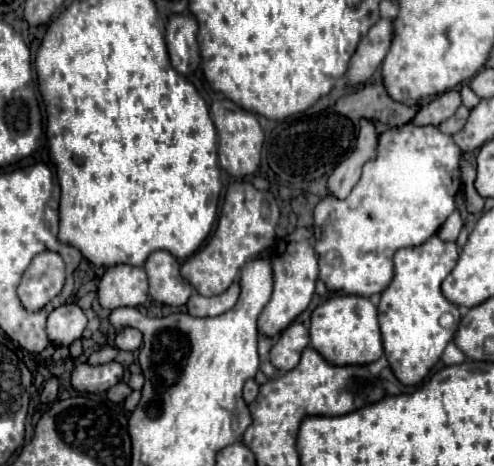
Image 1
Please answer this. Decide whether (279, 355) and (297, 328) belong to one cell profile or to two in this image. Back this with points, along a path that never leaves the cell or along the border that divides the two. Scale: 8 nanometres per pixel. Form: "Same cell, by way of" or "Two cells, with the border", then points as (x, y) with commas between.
Same cell, by way of (285, 336)

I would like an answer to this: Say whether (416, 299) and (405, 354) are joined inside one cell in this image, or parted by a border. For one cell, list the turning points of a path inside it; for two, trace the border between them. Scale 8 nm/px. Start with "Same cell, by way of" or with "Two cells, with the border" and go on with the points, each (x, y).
Same cell, by way of (414, 309), (420, 329), (409, 357)

